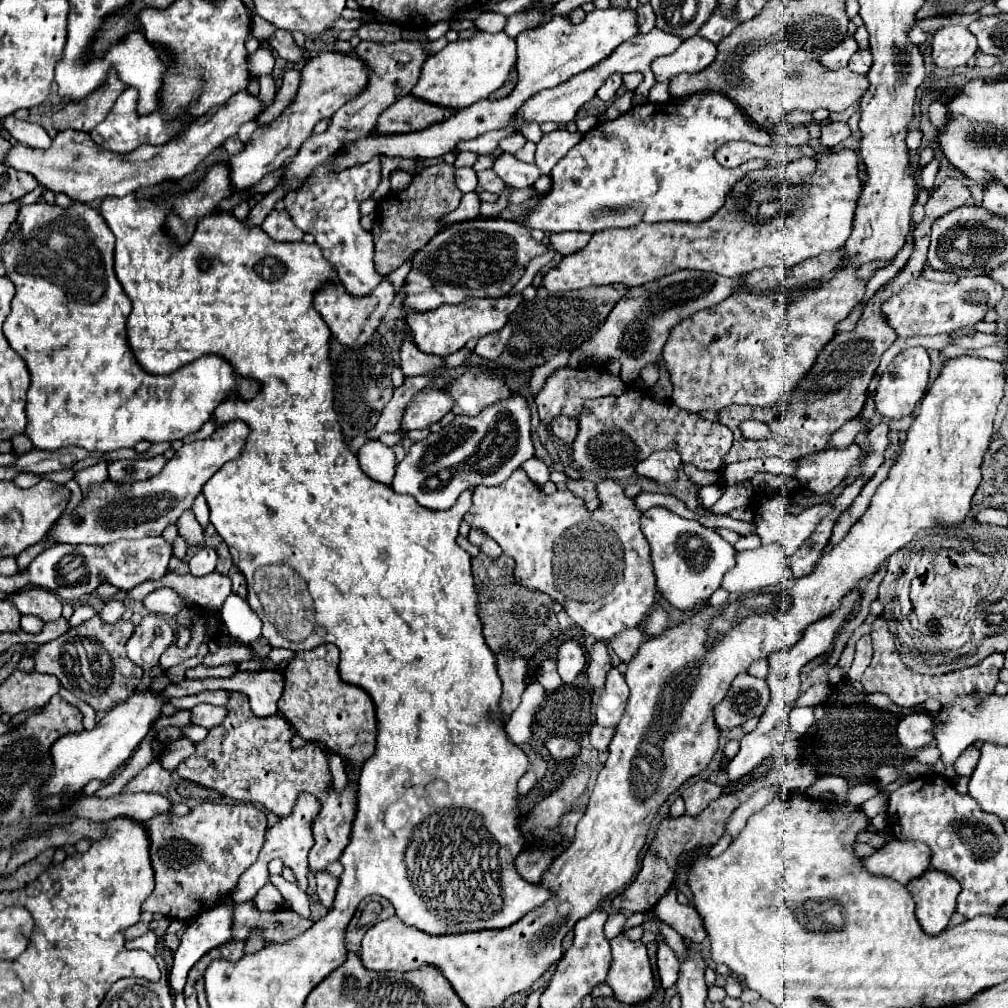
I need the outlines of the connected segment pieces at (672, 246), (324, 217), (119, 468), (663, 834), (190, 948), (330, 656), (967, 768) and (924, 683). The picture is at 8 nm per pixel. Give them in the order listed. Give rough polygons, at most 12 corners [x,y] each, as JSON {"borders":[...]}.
{"borders":[[[850,148],[740,178],[706,222],[596,232],[542,286],[738,276],[844,246]],[[382,160],[318,166],[284,196],[348,294],[380,284],[360,204]],[[132,458],[110,462],[116,484],[142,482],[162,472],[166,458]],[[768,776],[712,800],[698,816],[658,824],[636,880],[612,908],[650,912],[670,888],[680,854],[722,838],[728,814],[776,784]],[[232,904],[210,908],[184,930],[170,970],[174,992],[208,950],[232,940]],[[338,648],[298,652],[280,714],[354,770],[374,756],[370,694]],[[968,746],[956,760],[956,772],[970,776],[978,764],[980,752]],[[884,618],[872,624],[874,658],[860,680],[898,706],[934,698],[988,698],[1004,654],[972,668],[920,676],[902,664]]]}

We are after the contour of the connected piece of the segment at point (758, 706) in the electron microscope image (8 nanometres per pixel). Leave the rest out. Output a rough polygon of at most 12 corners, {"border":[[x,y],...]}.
{"border":[[750,674],[732,680],[714,708],[718,728],[762,716],[770,702],[766,680]]}

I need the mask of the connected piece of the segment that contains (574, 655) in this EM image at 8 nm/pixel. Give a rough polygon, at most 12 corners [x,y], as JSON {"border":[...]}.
{"border":[[576,640],[558,648],[558,674],[572,684],[584,670],[586,650]]}

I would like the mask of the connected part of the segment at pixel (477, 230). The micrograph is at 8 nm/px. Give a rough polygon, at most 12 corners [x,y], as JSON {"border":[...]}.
{"border":[[474,218],[416,252],[406,312],[504,296],[546,252]]}

